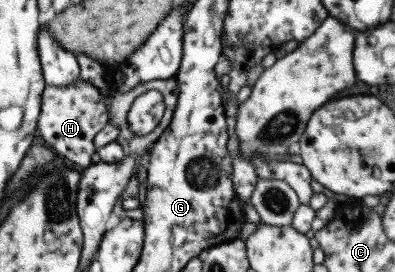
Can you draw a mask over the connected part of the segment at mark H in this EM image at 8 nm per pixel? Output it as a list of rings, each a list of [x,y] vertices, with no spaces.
[[[80,78],[68,86],[46,86],[41,103],[37,129],[42,140],[59,154],[61,160],[71,160],[80,166],[87,167],[91,163],[92,154],[97,152],[94,137],[110,119],[100,90]]]

